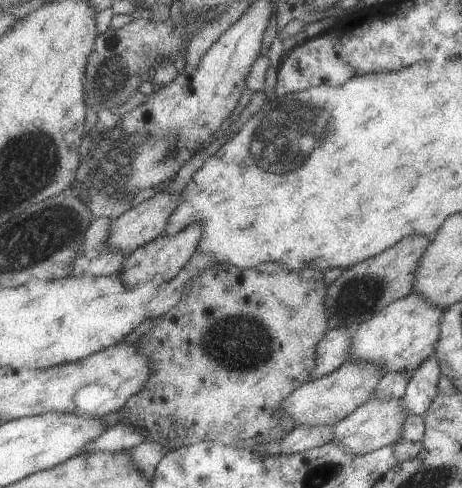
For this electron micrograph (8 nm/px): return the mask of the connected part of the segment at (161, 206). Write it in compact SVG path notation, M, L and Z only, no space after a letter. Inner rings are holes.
M158 189L150 198L113 218L108 233L110 248L127 253L161 236L181 195L181 192L168 193Z

